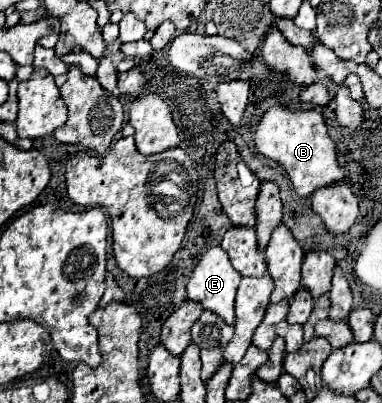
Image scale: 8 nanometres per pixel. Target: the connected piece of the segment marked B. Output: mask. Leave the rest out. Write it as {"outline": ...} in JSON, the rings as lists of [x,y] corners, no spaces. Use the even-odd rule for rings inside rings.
{"outline":[[[282,104],[270,106],[258,122],[254,144],[260,154],[284,166],[286,174],[294,184],[296,194],[302,198],[310,196],[316,188],[328,186],[344,178],[344,172],[336,162],[336,146],[328,134],[322,114],[316,108],[290,110],[288,106],[282,106]]]}

